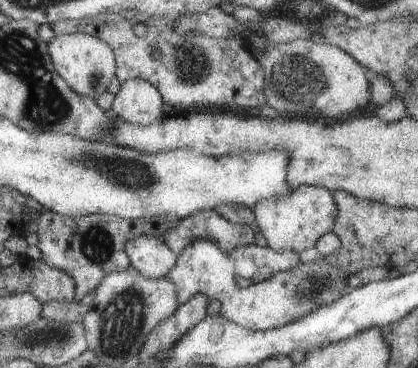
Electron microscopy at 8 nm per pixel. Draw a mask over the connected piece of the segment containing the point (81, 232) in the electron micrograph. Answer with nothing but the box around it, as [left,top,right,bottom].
[37,210,179,301]

